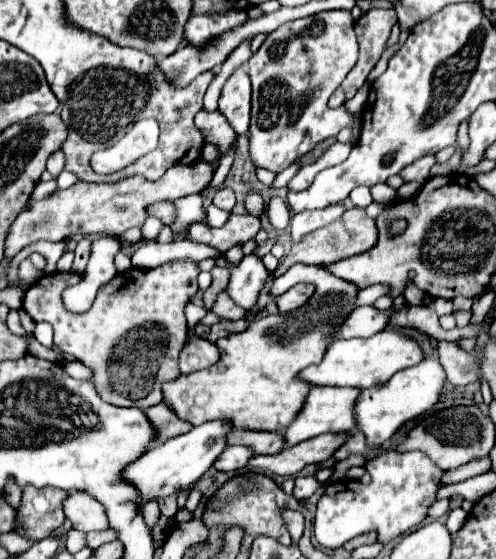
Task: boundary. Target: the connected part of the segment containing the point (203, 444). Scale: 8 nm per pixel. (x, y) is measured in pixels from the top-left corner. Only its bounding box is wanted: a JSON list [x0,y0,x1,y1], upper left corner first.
[122,420,232,502]

